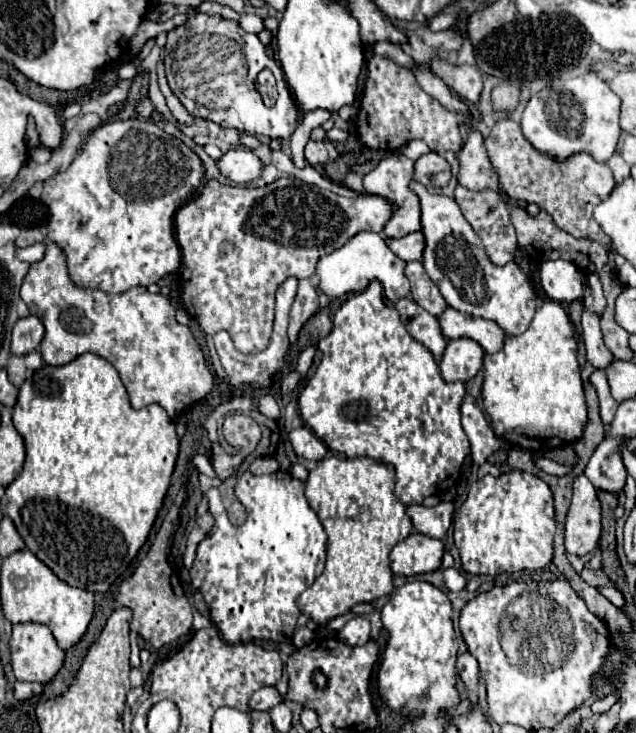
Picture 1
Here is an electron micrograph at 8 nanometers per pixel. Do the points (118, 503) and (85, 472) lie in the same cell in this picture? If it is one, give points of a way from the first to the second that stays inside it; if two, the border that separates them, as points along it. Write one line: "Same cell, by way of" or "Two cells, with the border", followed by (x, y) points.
Same cell, by way of (100, 508), (85, 488)

